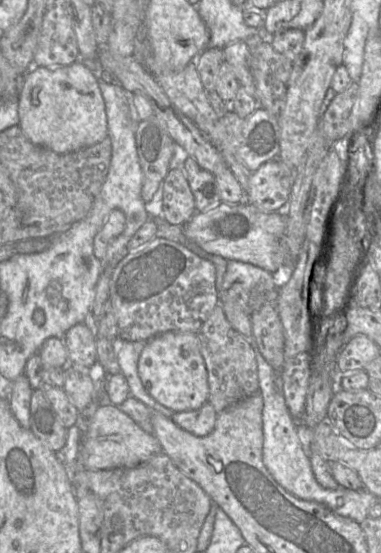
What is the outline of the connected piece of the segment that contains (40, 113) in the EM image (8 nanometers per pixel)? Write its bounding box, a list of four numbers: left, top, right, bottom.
[18,60,109,154]

